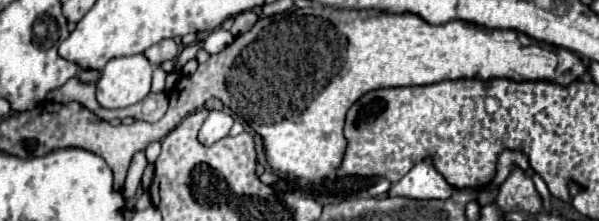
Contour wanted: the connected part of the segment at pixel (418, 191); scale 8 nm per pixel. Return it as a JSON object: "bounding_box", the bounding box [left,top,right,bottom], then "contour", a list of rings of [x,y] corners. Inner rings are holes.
{"bounding_box":[391,162,453,200],"contour":[[[419,162],[409,174],[405,174],[397,184],[391,186],[391,198],[415,198],[415,200],[443,200],[449,198],[453,188],[441,178],[441,174],[431,166],[431,162]]]}

